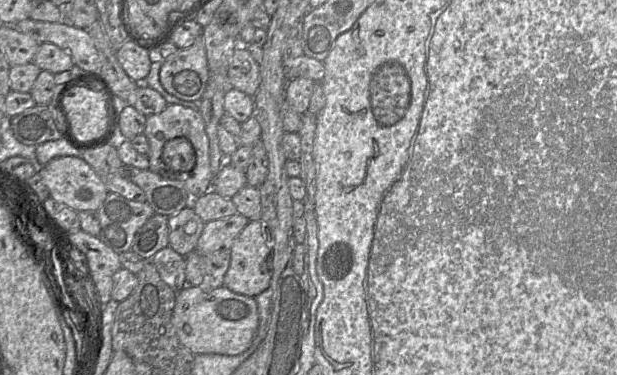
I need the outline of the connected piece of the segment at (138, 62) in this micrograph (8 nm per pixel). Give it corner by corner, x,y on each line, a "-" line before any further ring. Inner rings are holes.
126,40
115,52
117,61
136,83
142,83
150,72
152,51

